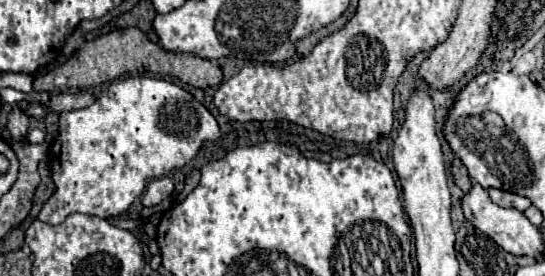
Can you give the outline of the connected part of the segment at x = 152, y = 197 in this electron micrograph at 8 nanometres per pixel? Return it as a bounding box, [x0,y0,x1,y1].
[143,176,173,206]

